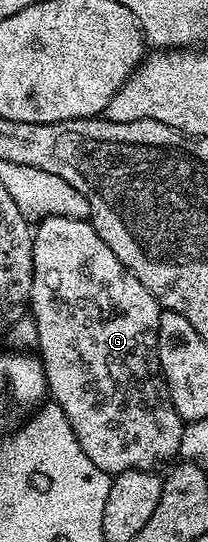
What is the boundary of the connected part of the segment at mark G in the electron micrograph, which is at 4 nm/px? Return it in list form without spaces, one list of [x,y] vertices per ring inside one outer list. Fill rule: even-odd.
[[[51,215],[39,220],[35,224],[32,237],[32,297],[30,300],[30,318],[36,322],[38,329],[38,358],[44,364],[44,376],[48,381],[48,395],[51,402],[56,403],[66,413],[74,433],[78,437],[78,445],[82,445],[82,453],[98,465],[107,475],[113,477],[120,475],[123,471],[147,471],[159,468],[159,463],[167,461],[171,455],[175,456],[180,450],[182,433],[186,423],[180,418],[179,413],[174,409],[174,401],[168,392],[168,383],[160,372],[160,358],[158,357],[158,321],[162,308],[160,302],[152,296],[150,289],[114,257],[110,245],[98,237],[96,230],[92,228],[88,219],[75,219],[74,217],[58,217]]]

